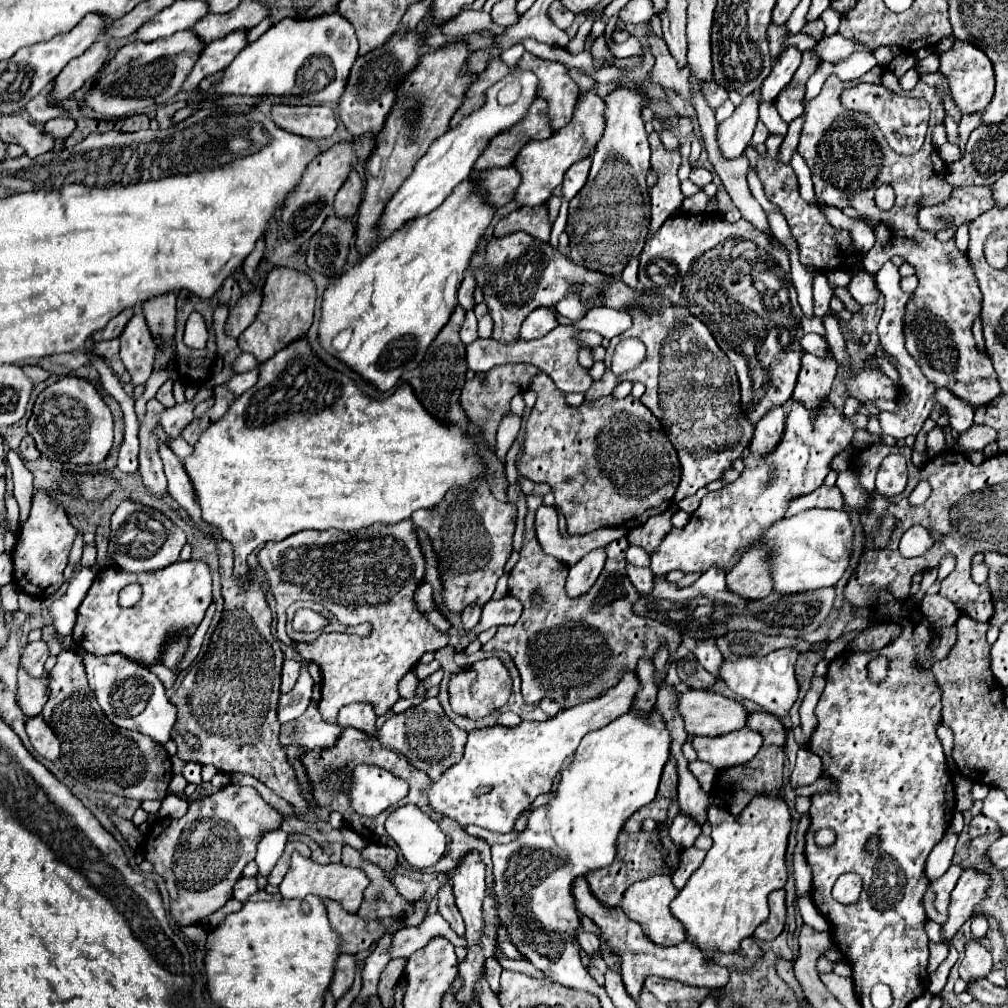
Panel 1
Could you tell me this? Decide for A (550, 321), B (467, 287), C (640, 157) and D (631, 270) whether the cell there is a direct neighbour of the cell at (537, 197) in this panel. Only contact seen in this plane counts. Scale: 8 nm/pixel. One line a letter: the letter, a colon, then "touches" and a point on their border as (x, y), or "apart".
A: apart
B: apart
C: touches (605, 127)
D: apart

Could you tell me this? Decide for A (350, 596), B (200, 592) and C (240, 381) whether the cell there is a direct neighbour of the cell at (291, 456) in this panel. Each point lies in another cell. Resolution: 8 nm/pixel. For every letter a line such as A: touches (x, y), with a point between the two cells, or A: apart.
A: touches (336, 530)
B: apart
C: touches (253, 385)

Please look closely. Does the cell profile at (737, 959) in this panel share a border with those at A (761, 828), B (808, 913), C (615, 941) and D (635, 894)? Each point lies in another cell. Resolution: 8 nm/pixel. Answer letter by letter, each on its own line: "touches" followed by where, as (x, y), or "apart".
A: touches (729, 951)
B: apart
C: touches (720, 964)
D: apart

